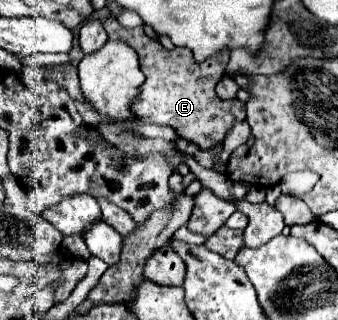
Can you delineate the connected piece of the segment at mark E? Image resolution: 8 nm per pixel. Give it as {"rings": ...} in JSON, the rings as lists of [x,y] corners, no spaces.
{"rings":[[[105,18],[103,26],[109,34],[109,40],[123,40],[139,54],[139,64],[145,72],[141,96],[133,104],[133,112],[139,116],[139,120],[171,126],[179,138],[189,140],[201,150],[213,154],[217,166],[225,136],[237,120],[245,120],[245,104],[241,100],[223,100],[215,94],[215,84],[221,80],[229,62],[229,50],[221,50],[207,60],[197,62],[189,48],[167,50],[159,44],[159,40],[149,38],[143,32],[143,26],[127,30],[115,18]]]}

